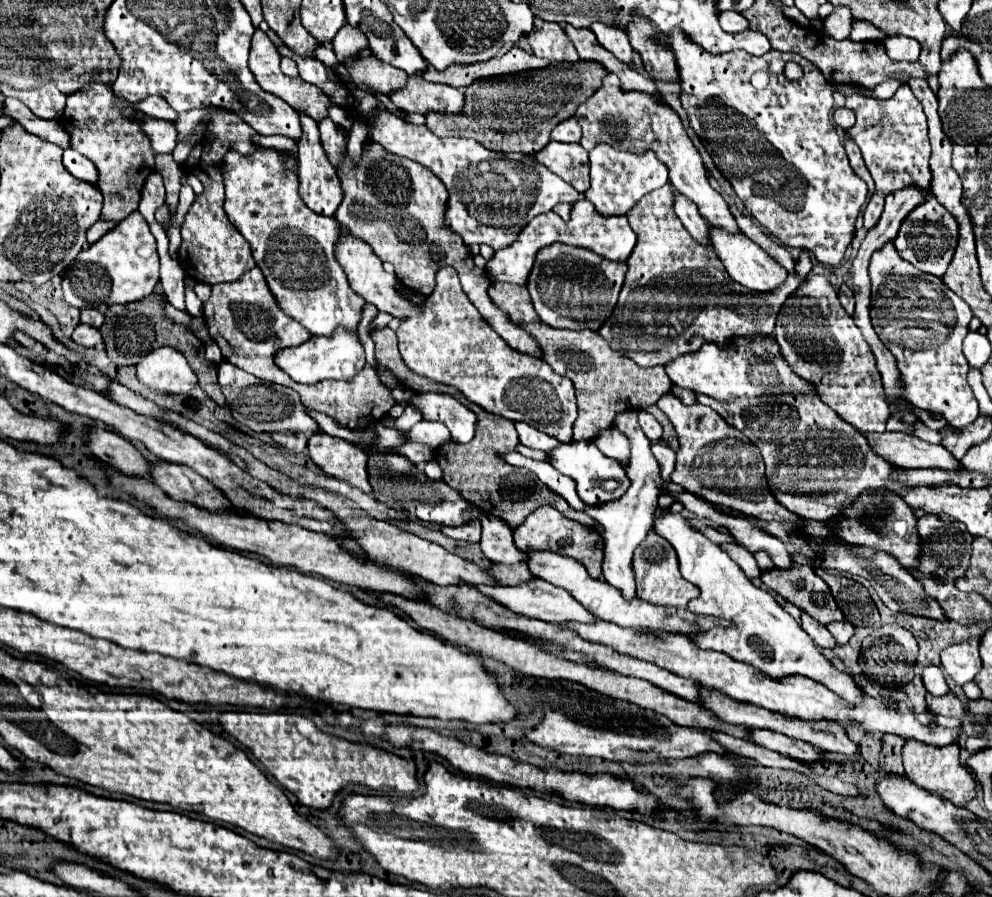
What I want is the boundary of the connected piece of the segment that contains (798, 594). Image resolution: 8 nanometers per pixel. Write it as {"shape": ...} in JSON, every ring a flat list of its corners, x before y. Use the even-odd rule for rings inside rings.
{"shape":[[793,563,791,567,787,567,787,571,779,571,777,567,773,567,771,571,767,571,767,573,761,575,761,581,769,589,773,589,775,593,779,593,785,601,793,603,803,613,811,615,813,619,817,619,823,625,831,623,831,621,843,621,843,613,839,611,839,607,837,607,837,603,835,603,835,599,833,599,833,595,829,591,829,587,827,587,827,583,819,575,815,575,815,569,811,565,797,565,797,563]]}

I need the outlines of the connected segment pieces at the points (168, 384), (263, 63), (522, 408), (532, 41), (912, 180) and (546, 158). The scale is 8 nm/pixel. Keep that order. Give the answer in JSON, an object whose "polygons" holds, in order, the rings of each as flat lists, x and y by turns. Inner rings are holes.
{"polygons":[[[171,347,151,351,137,365,137,377,143,385,165,393,189,393,197,385,197,375,187,359]],[[256,29,252,37,251,48,249,53,249,67,251,73,255,75,255,81,263,87,263,91,281,97,283,101,287,101,293,109,297,111,307,111,307,115,311,115,311,119,325,119,329,113,329,107,333,107,335,103,331,101,329,95,325,95,319,87,305,83,299,77,285,77,283,71,279,69,279,53,277,53,276,46,269,39,267,34,260,29]],[[341,231,341,239,335,247,337,261,341,263,349,285,359,293,365,301,373,303,379,311,385,311,393,315,395,319,401,319,401,325,397,329,398,348,405,361,405,365,415,371,417,375,423,375,431,381,447,383,457,387,471,403,477,403,483,407,487,413,493,415,503,415,505,419,511,421,525,421,533,425,535,429,555,437,561,443,571,443,573,435,573,423,577,419,577,403,575,403,575,389,571,379,557,375,545,361,533,359,529,355,521,355,513,351,491,327,489,323,483,321,475,305,463,295,457,271,453,267,441,267,439,273,436,273,436,287,427,297,423,305,415,305,409,299,405,299,401,293,395,291,393,287,393,275,387,275,381,267,381,261,375,257,371,247,359,239,351,239,351,235]],[[543,23,543,27,531,31,527,39,537,57,549,59,553,63,561,63,561,61,577,63,579,61,577,51,565,33,565,27,559,23],[557,43,567,43,567,45,557,45]],[[834,85,834,87,839,93,840,90,845,90,845,107,855,111,857,121,851,129,845,131,845,135,849,135,861,149,863,161,875,181,875,193,865,209,865,227,873,227,881,217,883,201,889,193,895,193,911,185,917,185,927,195,931,193,931,169,929,169,931,145,927,137,927,119,923,115,921,103,915,99,909,85,901,85,897,93,887,101,871,97,867,99,856,91,858,88,855,85]],[[551,141,543,151,533,155,541,165,551,169,555,175,559,175,563,181,573,185,579,193,587,191,589,179,587,179,587,159,589,153,583,151,579,143,557,143]]]}

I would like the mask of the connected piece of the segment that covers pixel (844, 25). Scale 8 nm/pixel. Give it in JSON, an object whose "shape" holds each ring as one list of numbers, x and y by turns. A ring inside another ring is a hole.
{"shape":[[836,6,834,12,825,19,824,31,837,40,849,37,852,29,852,15,848,7]]}

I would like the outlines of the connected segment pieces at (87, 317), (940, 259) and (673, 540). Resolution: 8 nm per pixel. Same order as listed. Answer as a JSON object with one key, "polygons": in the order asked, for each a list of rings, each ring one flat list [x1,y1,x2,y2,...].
{"polygons":[[[83,309,81,311,81,323,87,323,91,327,101,327,103,319,105,319,105,315,97,309]],[[929,195,929,199,925,199,925,203,917,205,903,221,899,235,893,239,899,255,909,261,911,265,915,265,919,271,923,273,931,273,935,277,943,277,947,265,953,259,955,247,957,247,957,221,937,203,937,199,933,199,933,195]],[[671,509,665,511,665,515,655,517,653,531,667,539,679,559,679,571,681,575,697,585,701,589,701,595,689,603,689,611,697,615,713,615,723,617,727,621,733,621,733,627,715,627,707,633,701,633,697,637,697,645,703,649,715,649,723,651,729,657,751,663,753,667,761,669,763,673,771,675,773,679,781,679,783,675,805,675,839,697,847,699,849,703,859,703,863,697,863,691,859,685,845,673,837,671,819,651,813,639,797,625,797,621,783,611,783,607,763,589,755,587,739,569,739,565,717,545,711,543,703,533,695,531,687,519,681,517,681,513,673,513]]]}

